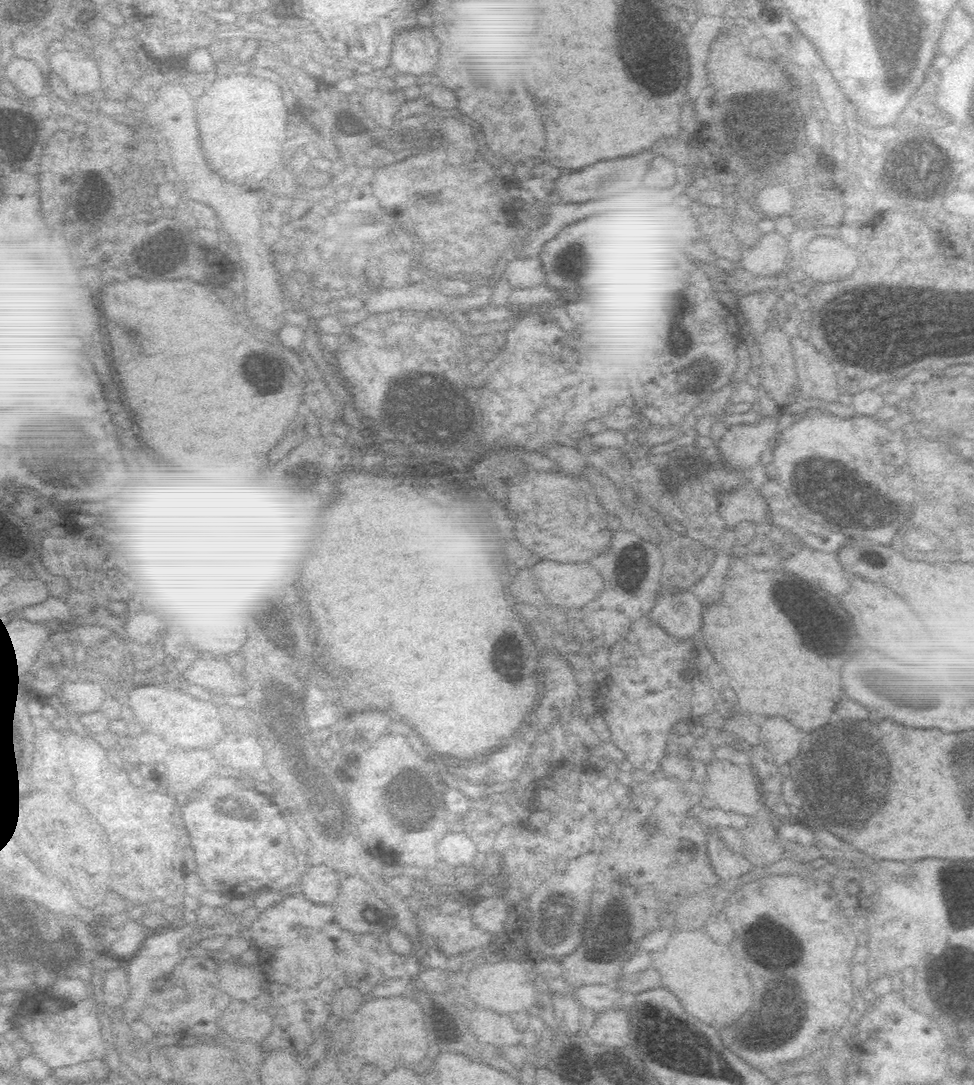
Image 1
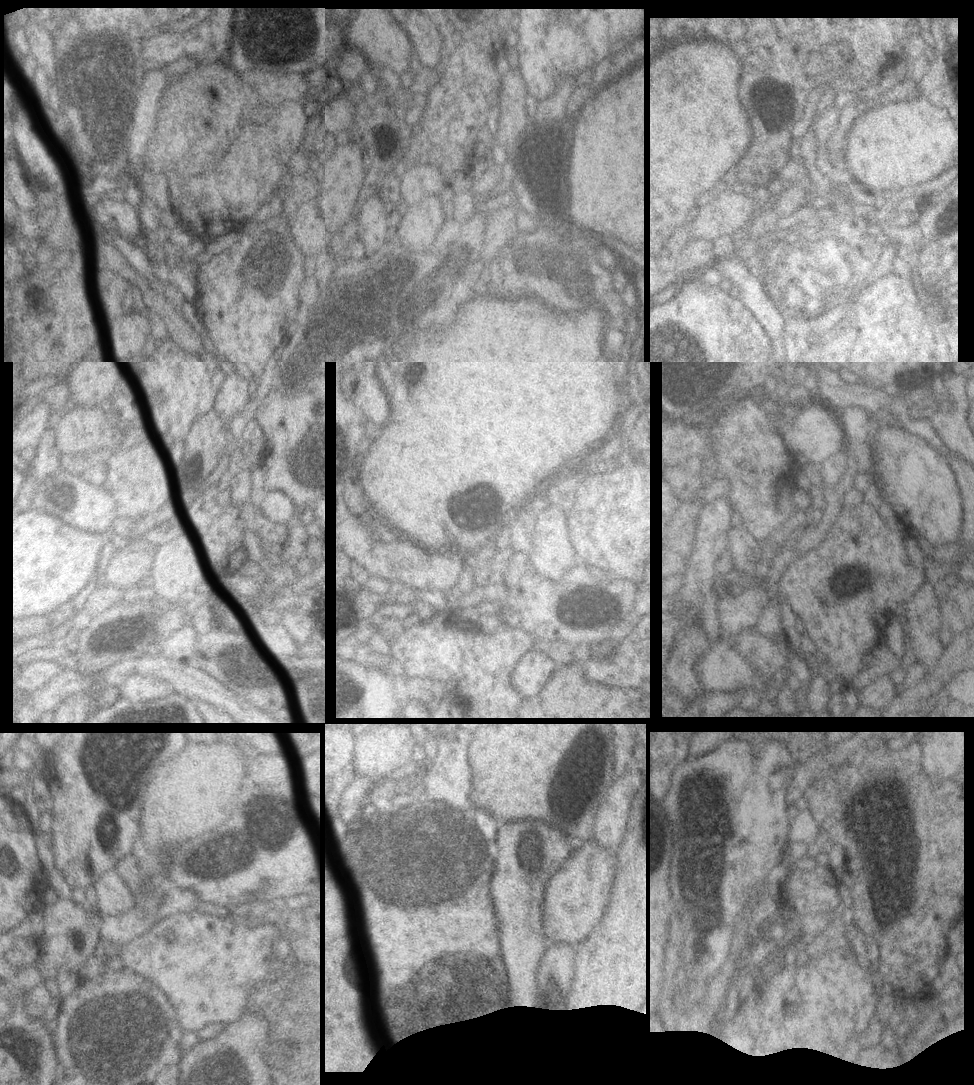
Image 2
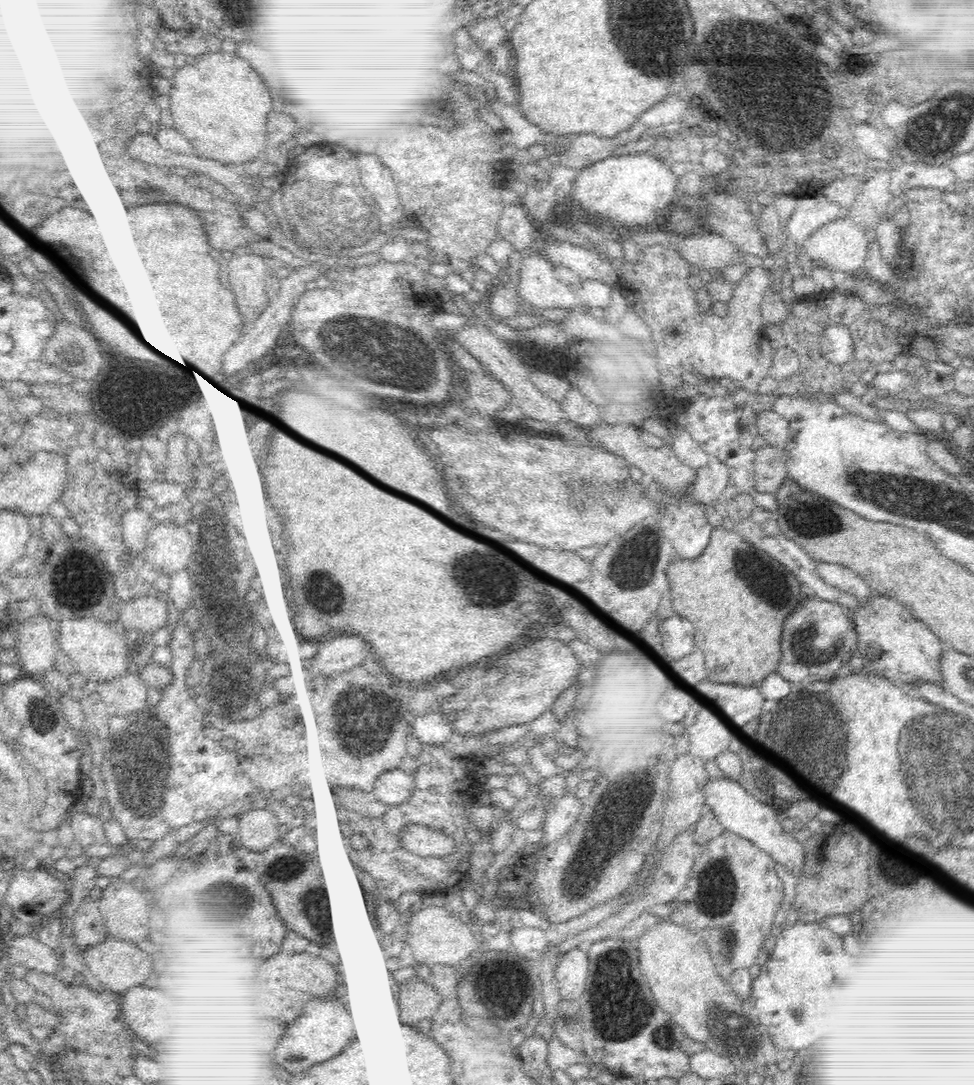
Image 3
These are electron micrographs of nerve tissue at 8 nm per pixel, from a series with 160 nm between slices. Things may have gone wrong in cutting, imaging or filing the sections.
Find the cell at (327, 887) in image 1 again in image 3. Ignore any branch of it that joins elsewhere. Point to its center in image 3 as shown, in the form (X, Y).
(257, 831)

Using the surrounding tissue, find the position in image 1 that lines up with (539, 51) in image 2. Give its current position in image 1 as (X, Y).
(75, 469)

